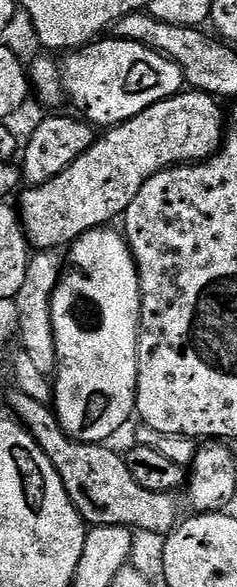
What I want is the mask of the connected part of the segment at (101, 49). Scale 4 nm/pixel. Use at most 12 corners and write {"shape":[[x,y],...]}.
{"shape":[[98,38],[27,74],[90,124],[125,123],[186,86],[178,63]]}

